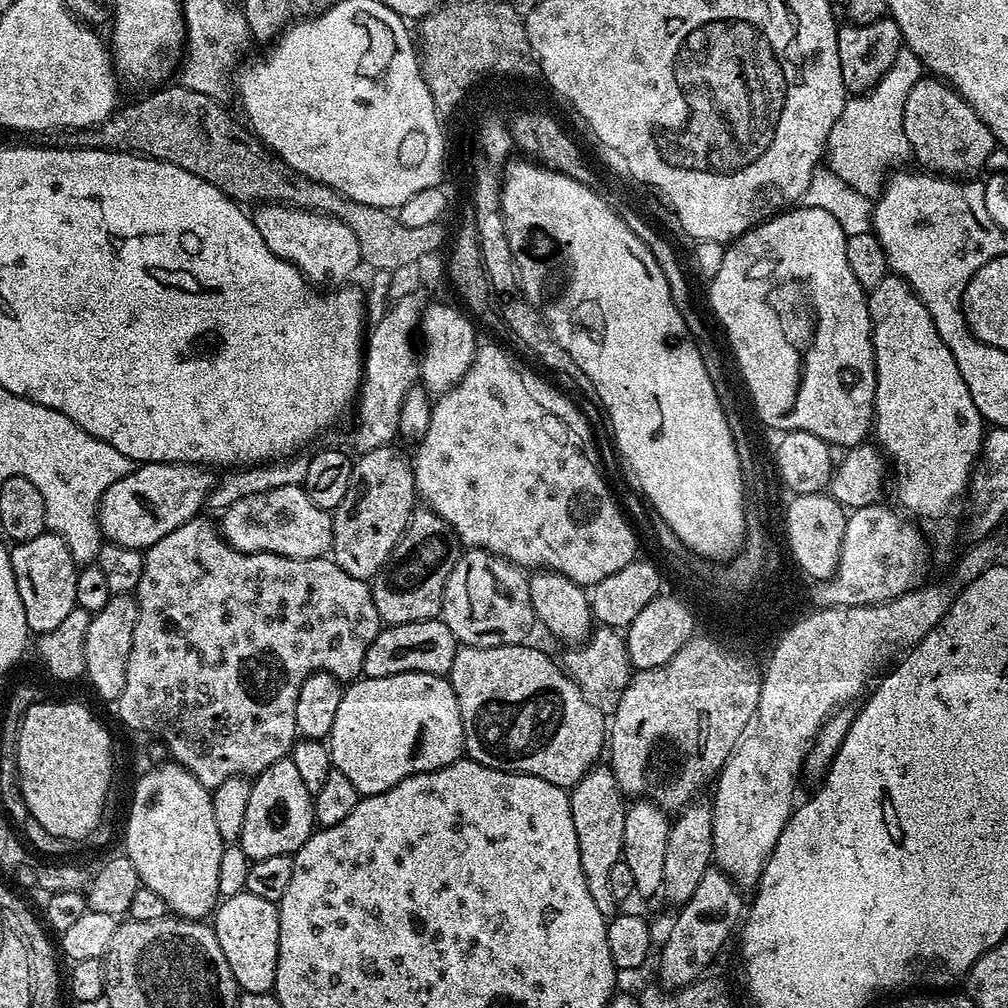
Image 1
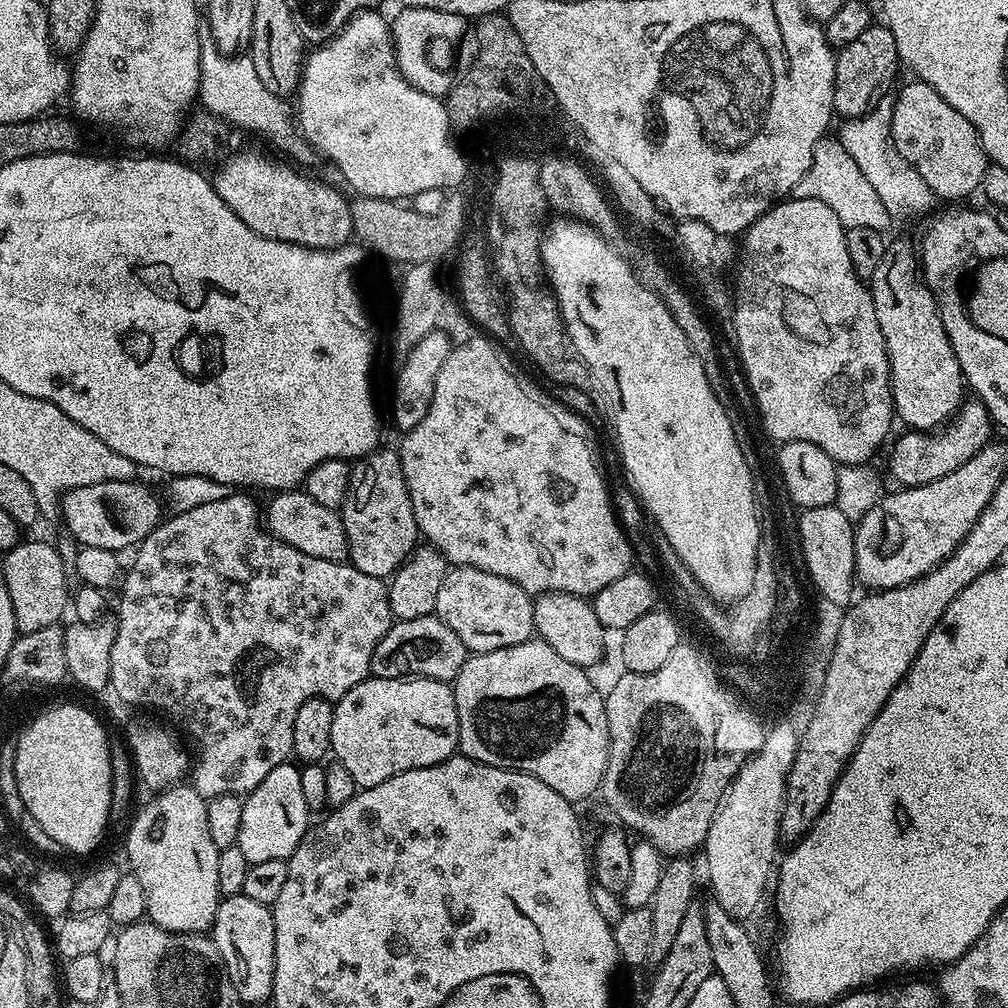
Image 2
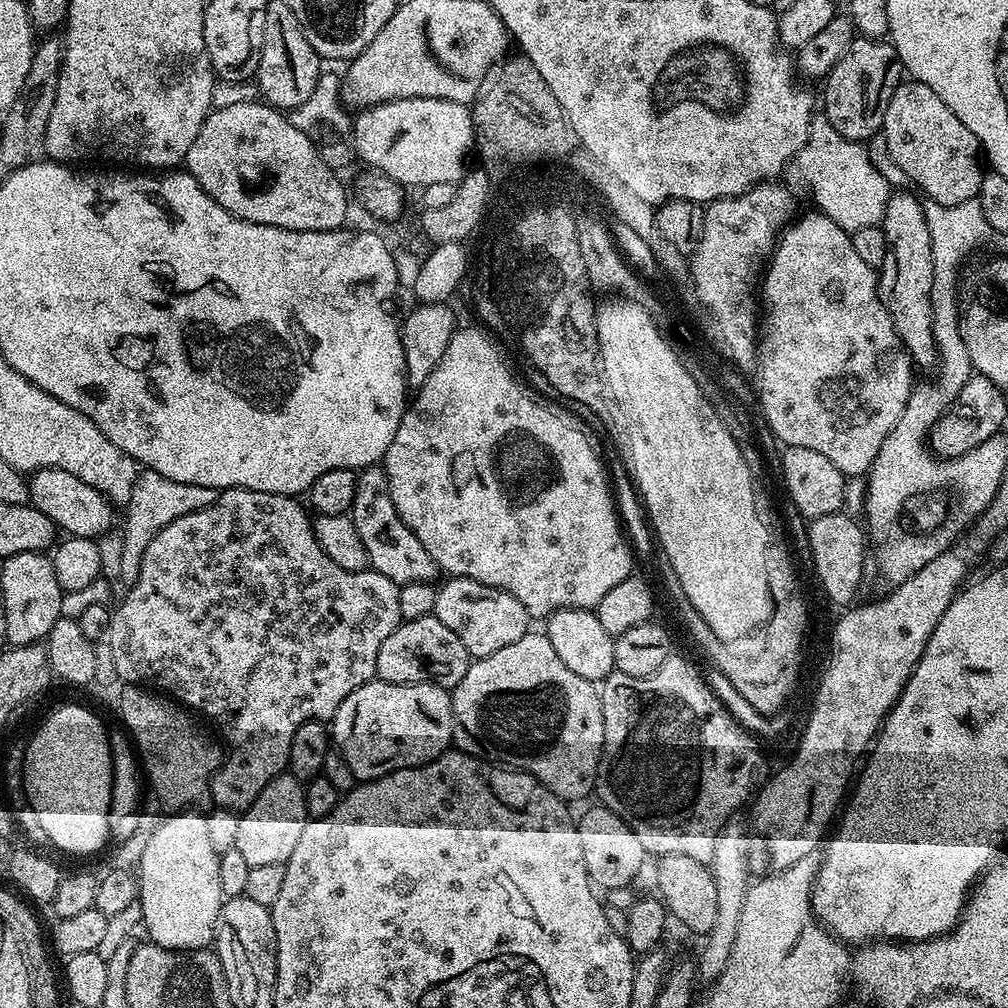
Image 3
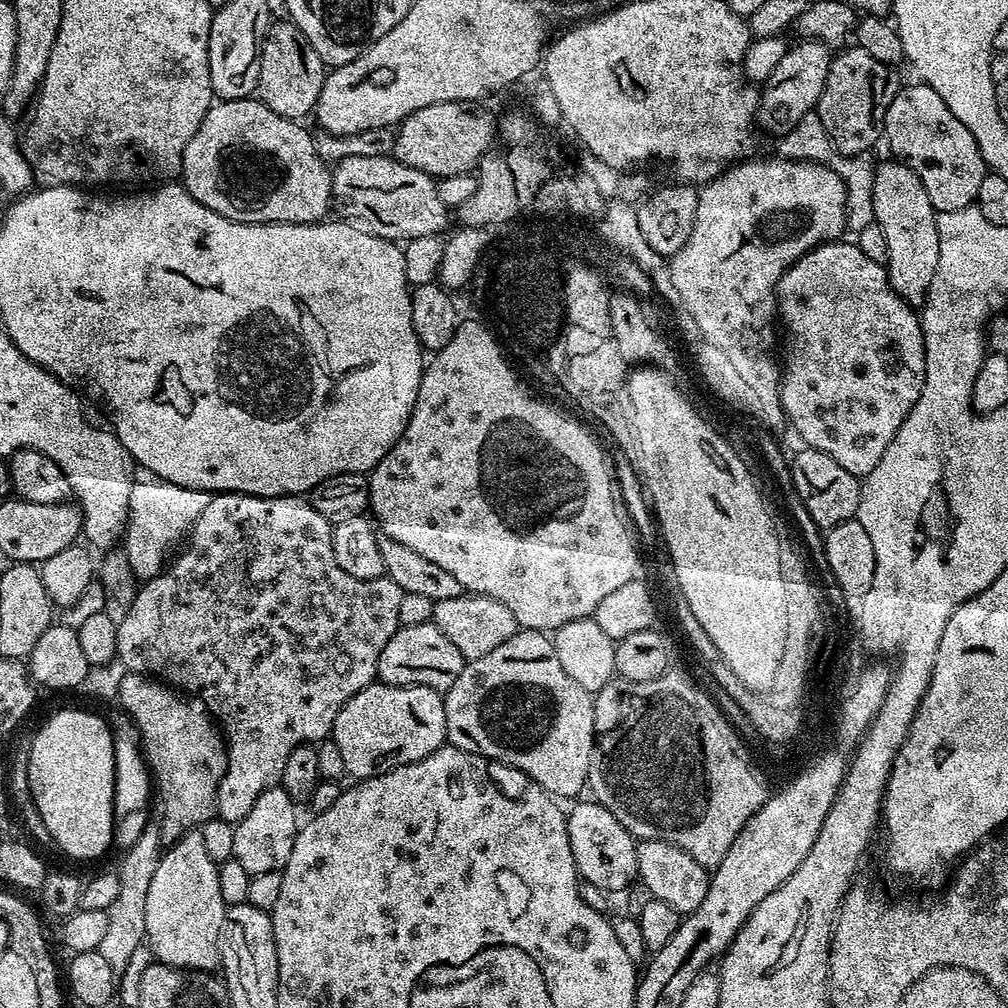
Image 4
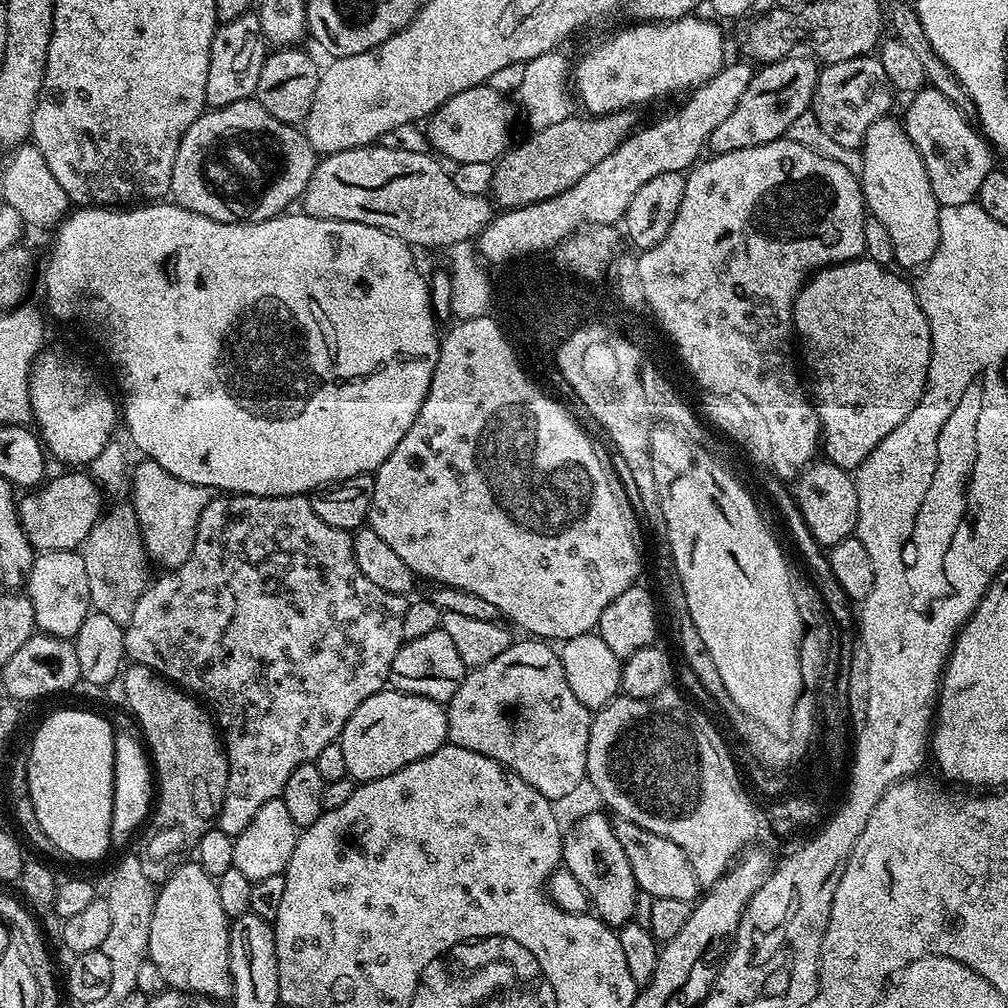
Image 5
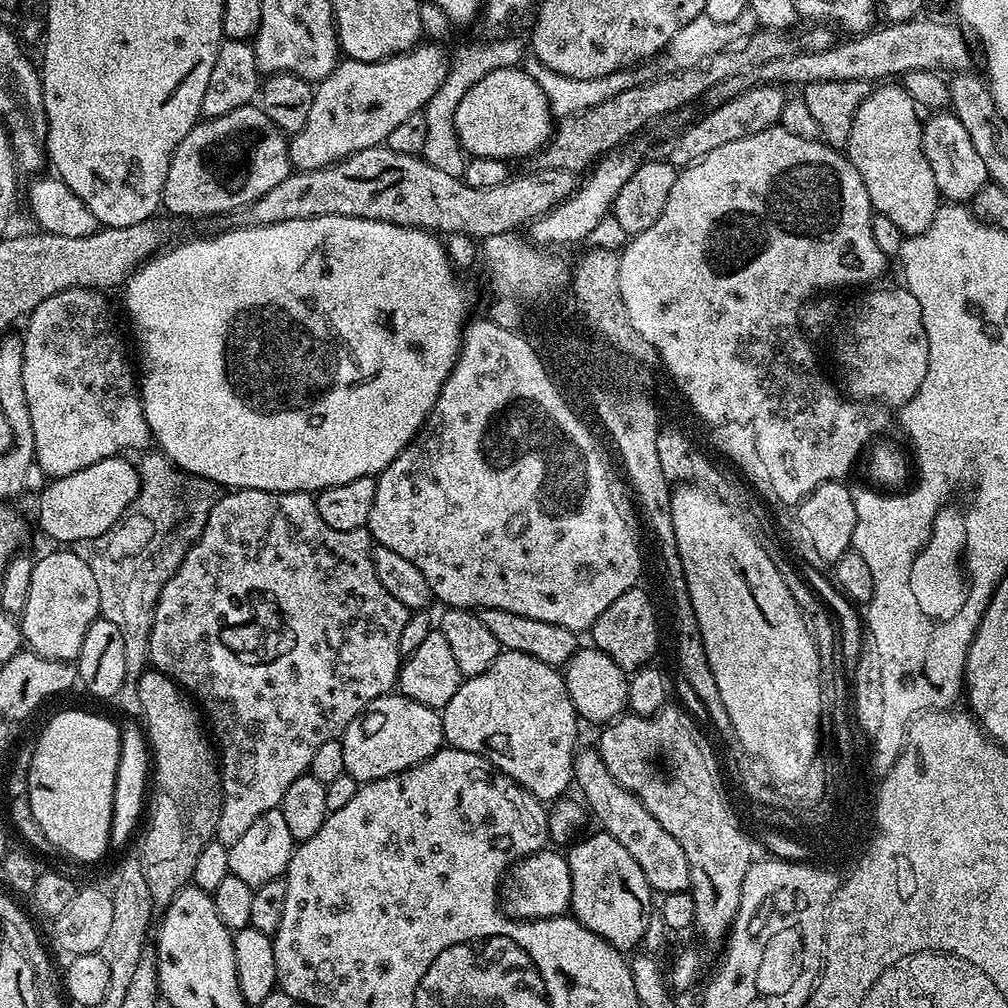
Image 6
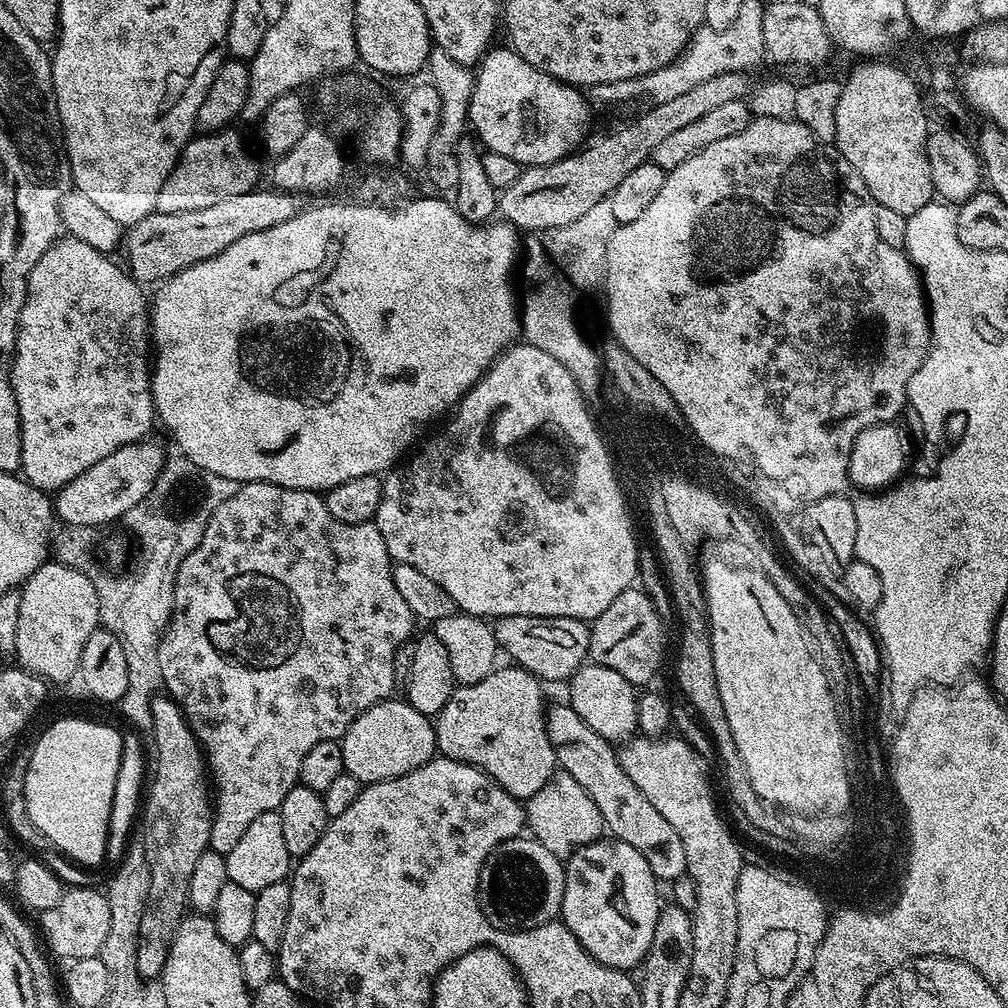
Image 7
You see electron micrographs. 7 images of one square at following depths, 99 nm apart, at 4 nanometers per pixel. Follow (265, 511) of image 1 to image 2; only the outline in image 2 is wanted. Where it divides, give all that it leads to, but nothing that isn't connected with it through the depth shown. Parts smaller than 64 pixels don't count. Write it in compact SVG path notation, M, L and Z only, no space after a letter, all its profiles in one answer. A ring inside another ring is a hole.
M303 490L278 492L271 497L268 508L266 504L266 528L282 542L323 560L348 560L348 543L344 529L343 515L335 508L321 506Z

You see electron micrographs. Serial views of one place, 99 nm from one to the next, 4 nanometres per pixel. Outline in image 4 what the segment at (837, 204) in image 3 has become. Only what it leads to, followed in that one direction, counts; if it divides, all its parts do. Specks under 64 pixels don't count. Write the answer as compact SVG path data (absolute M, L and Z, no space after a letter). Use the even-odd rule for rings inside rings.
M815 110L806 113L791 130L775 141L779 159L782 160L810 160L818 164L826 164L834 169L842 178L846 186L846 210L848 222L846 225L849 233L855 234L862 230L862 226L870 226L874 223L874 160L871 155L844 156L830 142L826 134L826 126L822 126L822 118L818 118Z

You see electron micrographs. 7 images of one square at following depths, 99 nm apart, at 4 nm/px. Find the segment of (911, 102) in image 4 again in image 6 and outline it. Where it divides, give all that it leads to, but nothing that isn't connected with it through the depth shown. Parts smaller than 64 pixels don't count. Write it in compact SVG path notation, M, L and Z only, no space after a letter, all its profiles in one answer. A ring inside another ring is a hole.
M937 111L928 117L922 124L922 146L926 162L930 162L930 170L934 170L934 182L941 197L948 202L971 201L990 180L981 155L974 150L965 127L951 111Z

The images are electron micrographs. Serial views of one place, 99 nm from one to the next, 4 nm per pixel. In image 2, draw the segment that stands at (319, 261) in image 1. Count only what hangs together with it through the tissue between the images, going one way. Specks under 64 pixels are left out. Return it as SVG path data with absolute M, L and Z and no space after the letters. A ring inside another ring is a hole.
M240 152L232 156L220 169L216 176L211 177L212 184L216 187L216 193L262 238L270 238L278 242L290 242L301 244L307 248L342 248L353 239L352 219L348 209L350 200L343 196L336 188L323 184L320 180L311 180L300 172L295 172L288 164L275 164L268 156L259 156L256 152Z

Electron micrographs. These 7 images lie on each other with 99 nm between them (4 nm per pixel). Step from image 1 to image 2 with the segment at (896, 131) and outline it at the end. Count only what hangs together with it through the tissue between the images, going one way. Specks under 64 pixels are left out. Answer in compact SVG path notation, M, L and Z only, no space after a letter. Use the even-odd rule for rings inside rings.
M882 99L878 106L874 106L874 110L853 120L844 120L841 125L838 133L840 145L844 147L846 154L850 154L850 158L854 158L858 170L866 174L866 182L874 186L878 198L882 198L882 206L886 206L886 210L897 217L927 217L933 211L931 208L938 204L938 197L932 193L930 186L926 186L922 174L918 174L918 170L914 170L914 166L910 166L910 162L906 162L906 158L902 158L902 154L898 154L894 146L892 100Z

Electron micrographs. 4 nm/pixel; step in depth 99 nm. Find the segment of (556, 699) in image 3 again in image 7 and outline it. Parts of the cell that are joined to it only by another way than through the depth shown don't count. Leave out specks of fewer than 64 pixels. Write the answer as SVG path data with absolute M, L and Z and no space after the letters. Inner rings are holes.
M497 667L482 682L461 684L434 718L439 755L482 769L515 800L526 802L558 771L546 732L546 699L541 681L525 668Z

